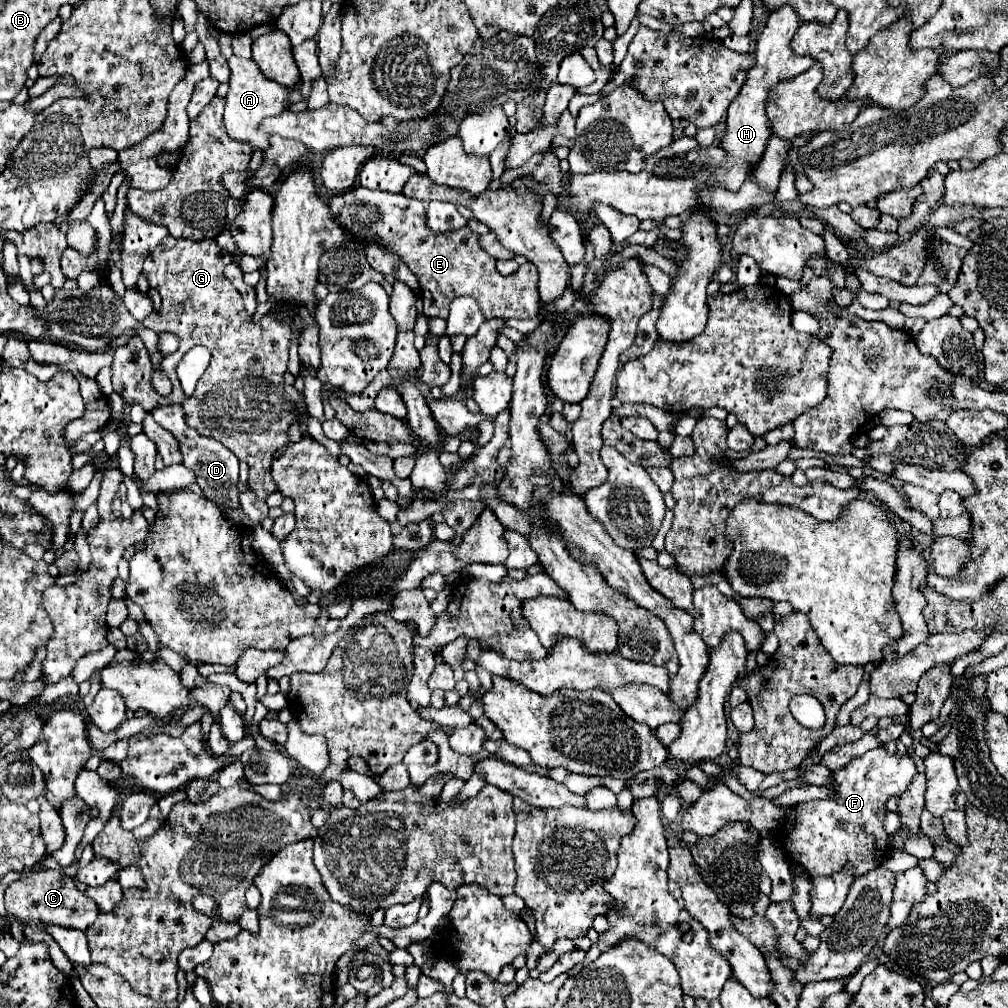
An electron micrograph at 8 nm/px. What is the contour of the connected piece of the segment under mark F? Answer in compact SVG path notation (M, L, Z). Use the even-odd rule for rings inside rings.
M884 747L852 759L842 771L832 771L834 781L830 789L834 799L798 803L786 809L786 843L782 837L782 851L786 851L794 863L802 865L810 879L818 875L834 875L848 863L852 863L858 877L866 875L880 865L880 859L888 851L888 835L882 827L884 805L890 797L904 793L916 773L912 757L892 755Z

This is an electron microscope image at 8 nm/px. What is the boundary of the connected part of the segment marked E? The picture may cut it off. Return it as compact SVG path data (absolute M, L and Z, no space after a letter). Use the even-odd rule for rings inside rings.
M352 189L344 195L336 195L328 203L332 217L346 227L370 227L374 231L376 243L388 247L418 277L422 297L424 297L424 315L426 317L448 317L448 305L454 297L462 293L476 293L476 299L484 303L484 315L492 317L518 317L520 319L520 269L508 277L496 271L494 259L480 247L480 235L470 227L436 235L426 227L424 203L408 199L402 193L386 193L372 189Z

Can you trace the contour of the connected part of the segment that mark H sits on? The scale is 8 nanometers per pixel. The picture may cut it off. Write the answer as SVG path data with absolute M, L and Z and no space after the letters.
M784 5L784 7L778 7L776 11L770 11L766 27L762 29L760 37L756 39L756 65L748 73L744 87L740 89L736 101L728 109L726 133L722 135L722 141L720 141L720 147L726 151L726 159L712 173L712 177L714 177L716 185L720 185L732 193L738 191L738 187L746 181L748 171L762 159L768 139L772 135L770 119L766 115L766 103L768 103L770 91L776 87L776 83L794 79L796 75L808 71L816 63L810 55L800 57L790 49L790 41L796 33L798 25L800 25L800 17L796 15L794 7Z

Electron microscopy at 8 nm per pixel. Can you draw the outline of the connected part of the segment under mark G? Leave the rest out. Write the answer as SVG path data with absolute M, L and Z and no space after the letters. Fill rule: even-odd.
M168 237L160 247L156 247L156 251L152 251L152 255L148 255L144 261L144 273L148 283L160 291L162 307L158 313L150 313L143 325L157 334L163 331L176 333L180 339L178 351L164 357L158 367L172 381L172 393L168 397L160 397L154 391L152 375L156 367L148 357L140 357L140 349L134 349L134 341L124 347L116 347L112 361L112 385L128 405L138 403L146 411L152 411L158 405L182 403L184 413L188 413L196 423L206 419L204 405L212 405L210 401L218 399L218 429L214 431L204 425L194 427L200 427L200 435L214 437L228 447L238 461L246 461L250 465L248 487L264 499L276 491L276 483L270 475L270 461L280 447L290 443L288 429L292 423L300 423L304 395L284 381L284 373L288 369L288 343L292 337L288 319L280 315L280 309L274 309L260 321L252 321L244 311L240 293L224 277L224 267L228 263L232 263L232 255L218 247L210 237L202 241ZM194 345L208 347L212 359L208 371L198 381L196 391L186 397L176 377L176 367L182 355ZM238 405L250 405L250 431L240 431L238 419L242 419L242 409Z

